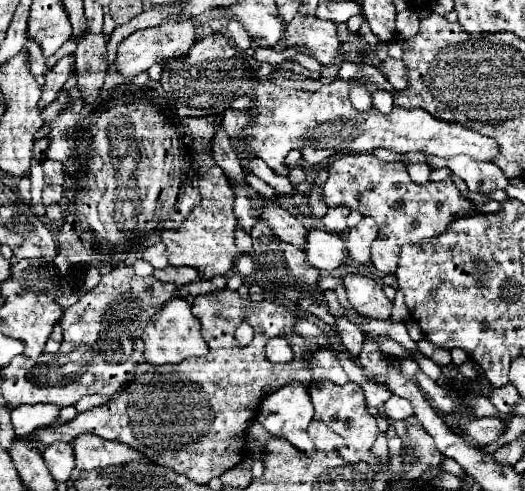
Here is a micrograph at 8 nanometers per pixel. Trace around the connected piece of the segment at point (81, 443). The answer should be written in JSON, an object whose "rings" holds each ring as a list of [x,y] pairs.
{"rings":[[[80,434],[70,442],[76,458],[78,470],[94,470],[94,468],[106,468],[106,466],[118,466],[126,462],[142,462],[148,460],[138,450],[130,448],[122,442],[112,442],[98,438],[96,434]]]}

